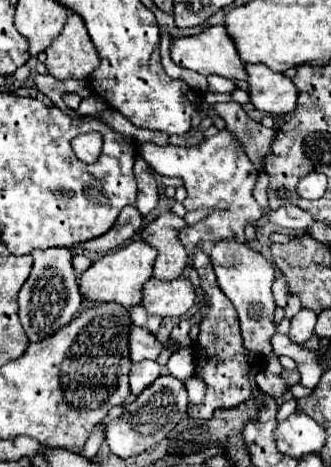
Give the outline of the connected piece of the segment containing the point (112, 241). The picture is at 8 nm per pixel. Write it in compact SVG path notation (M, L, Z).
M126 206L118 220L114 222L114 228L110 228L110 232L106 232L106 236L98 236L94 240L84 242L82 246L90 252L110 252L118 246L122 246L126 240L130 240L138 230L142 228L142 216L134 206Z

